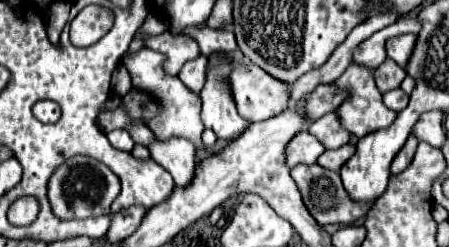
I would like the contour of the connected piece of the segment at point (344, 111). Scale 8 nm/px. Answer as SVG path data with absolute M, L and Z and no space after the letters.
M349 65L349 67L345 69L345 73L343 73L337 81L333 81L333 83L335 83L335 87L347 87L347 91L351 91L351 95L335 109L335 113L339 115L339 123L343 123L343 127L345 127L351 135L355 135L355 137L365 137L367 133L385 129L385 127L389 127L389 125L395 121L397 113L391 111L391 109L387 109L387 107L383 105L381 93L379 93L379 89L375 87L373 71L371 71L371 69L361 67L361 65Z

